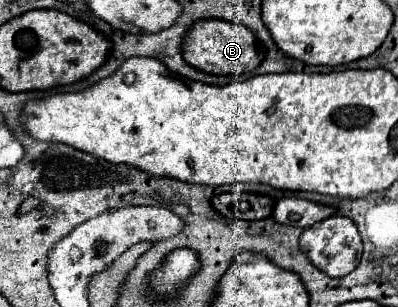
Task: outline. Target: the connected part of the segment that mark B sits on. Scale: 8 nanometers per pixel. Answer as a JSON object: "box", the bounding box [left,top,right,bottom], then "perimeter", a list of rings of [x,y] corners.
{"box":[184,20,264,74],"perimeter":[[[200,20],[192,26],[190,34],[184,38],[184,60],[210,74],[242,74],[252,72],[264,60],[264,50],[258,46],[256,36],[244,24],[228,20]]]}

